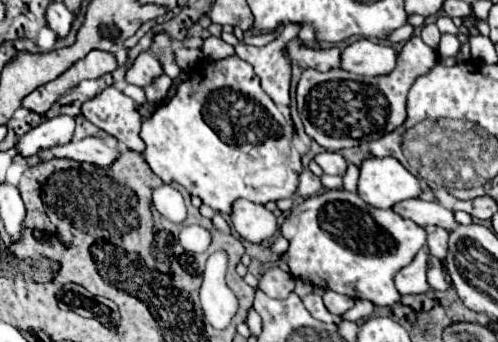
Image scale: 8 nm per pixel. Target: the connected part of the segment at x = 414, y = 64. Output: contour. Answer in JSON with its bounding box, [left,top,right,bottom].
[296,37,438,151]

